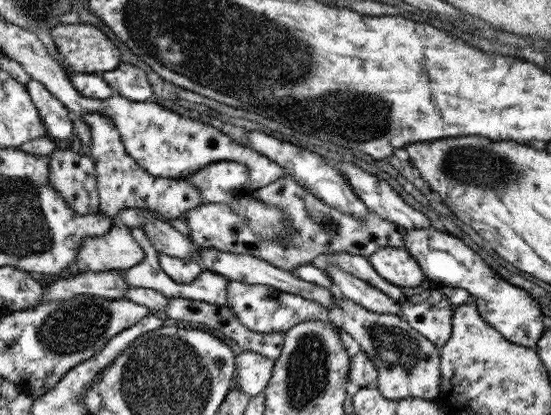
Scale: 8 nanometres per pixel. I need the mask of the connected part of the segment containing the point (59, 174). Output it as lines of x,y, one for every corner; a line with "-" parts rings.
56,147
49,156
51,186
55,186
75,214
98,216
100,198
94,160

